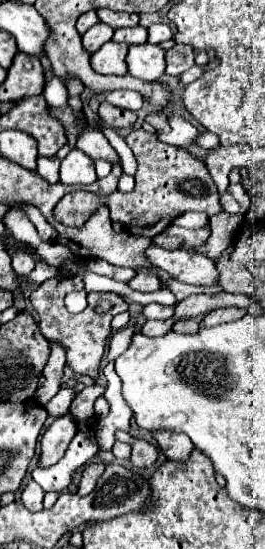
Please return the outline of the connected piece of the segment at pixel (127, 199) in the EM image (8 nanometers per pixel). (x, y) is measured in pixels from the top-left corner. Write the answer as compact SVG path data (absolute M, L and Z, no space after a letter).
M143 129L131 131L125 137L125 143L131 147L135 159L137 159L137 173L135 173L135 189L131 193L115 191L107 197L99 197L89 191L73 191L67 193L59 205L55 207L55 219L61 223L71 225L83 225L99 205L107 205L111 211L111 221L121 223L129 233L143 235L143 237L155 237L165 231L167 225L175 217L187 211L203 211L209 217L221 211L219 193L215 189L215 183L211 183L211 177L207 177L207 169L203 169L203 163L189 155L181 147L173 147L167 143L157 141L155 133L147 133Z

